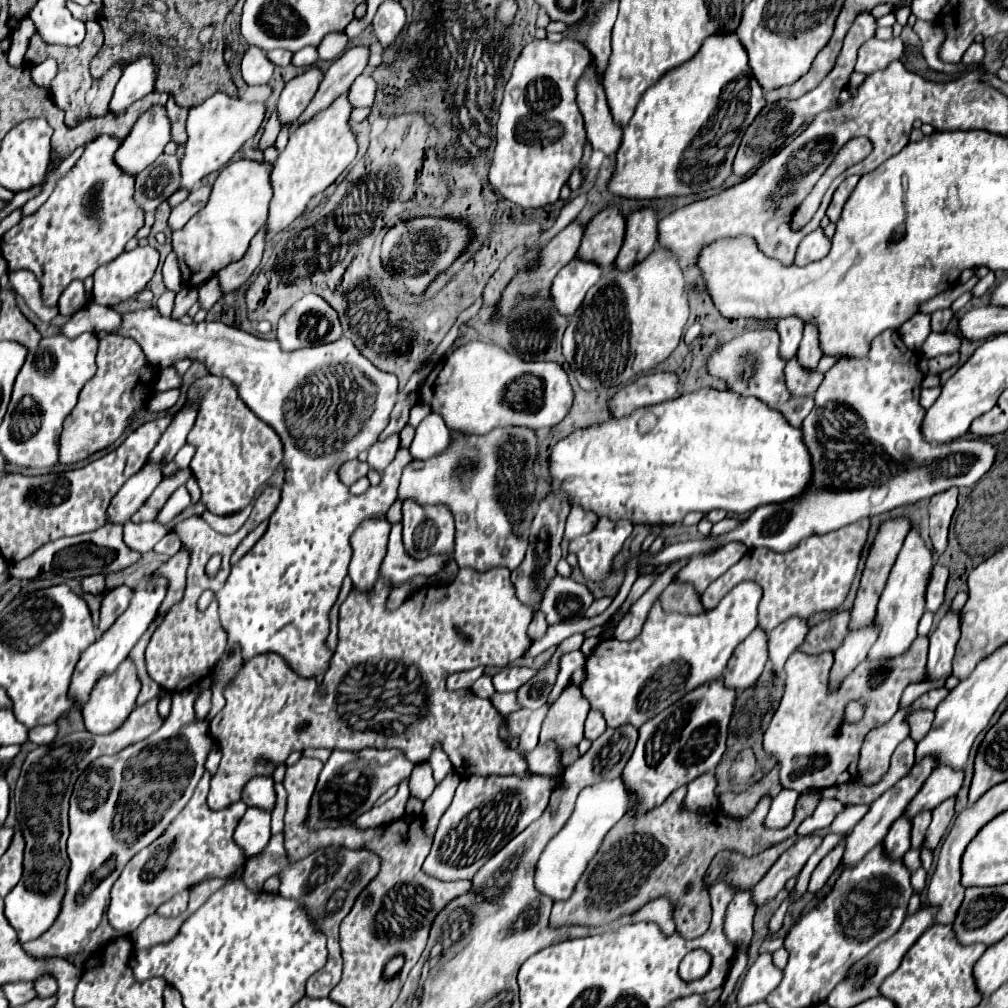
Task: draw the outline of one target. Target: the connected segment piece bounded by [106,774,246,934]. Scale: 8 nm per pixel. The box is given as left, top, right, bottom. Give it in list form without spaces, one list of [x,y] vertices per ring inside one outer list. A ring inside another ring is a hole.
[[[210,774],[202,776],[196,786],[194,796],[176,816],[176,820],[158,836],[146,850],[140,850],[126,866],[116,884],[112,886],[112,900],[108,906],[108,922],[114,930],[122,934],[132,934],[142,920],[156,912],[160,904],[176,896],[178,892],[208,880],[208,878],[226,878],[232,876],[240,864],[244,864],[244,850],[236,846],[232,834],[238,820],[246,812],[246,804],[230,804],[222,810],[208,810],[208,788]]]

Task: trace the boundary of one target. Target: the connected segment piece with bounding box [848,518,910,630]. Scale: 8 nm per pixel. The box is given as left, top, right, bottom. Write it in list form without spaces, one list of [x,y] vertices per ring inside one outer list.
[[[894,518],[894,520],[886,520],[882,526],[880,526],[880,532],[870,548],[870,556],[866,560],[866,568],[864,568],[864,574],[862,574],[862,582],[860,582],[860,588],[858,588],[858,594],[856,594],[856,600],[854,600],[854,608],[850,612],[850,624],[848,624],[848,630],[856,630],[856,628],[866,628],[874,622],[876,618],[876,606],[878,606],[878,600],[880,600],[880,592],[884,590],[884,584],[888,580],[888,572],[892,570],[892,564],[896,562],[896,556],[904,544],[904,538],[910,530],[910,522],[906,518]]]

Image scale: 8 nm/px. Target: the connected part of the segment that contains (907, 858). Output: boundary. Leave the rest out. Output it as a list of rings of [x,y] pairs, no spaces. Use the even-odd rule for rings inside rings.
[[[910,848],[910,850],[904,854],[902,862],[904,862],[904,866],[910,870],[910,874],[916,872],[916,870],[920,868],[920,850],[912,850],[912,848]]]

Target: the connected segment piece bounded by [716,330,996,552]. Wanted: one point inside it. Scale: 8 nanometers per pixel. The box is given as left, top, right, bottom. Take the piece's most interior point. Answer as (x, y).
(868, 456)

